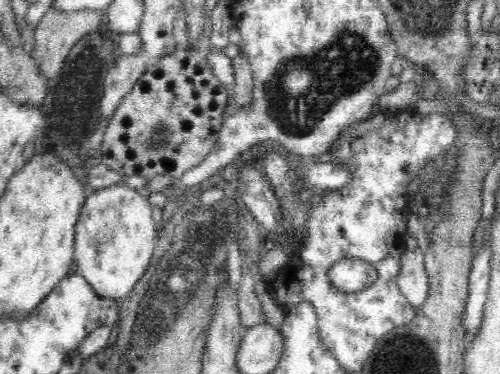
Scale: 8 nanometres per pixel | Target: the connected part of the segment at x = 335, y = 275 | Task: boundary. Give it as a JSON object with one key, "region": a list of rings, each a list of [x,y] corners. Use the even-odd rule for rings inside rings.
{"region":[[[347,258],[330,270],[328,281],[340,290],[359,292],[377,279],[372,264],[359,258]]]}

